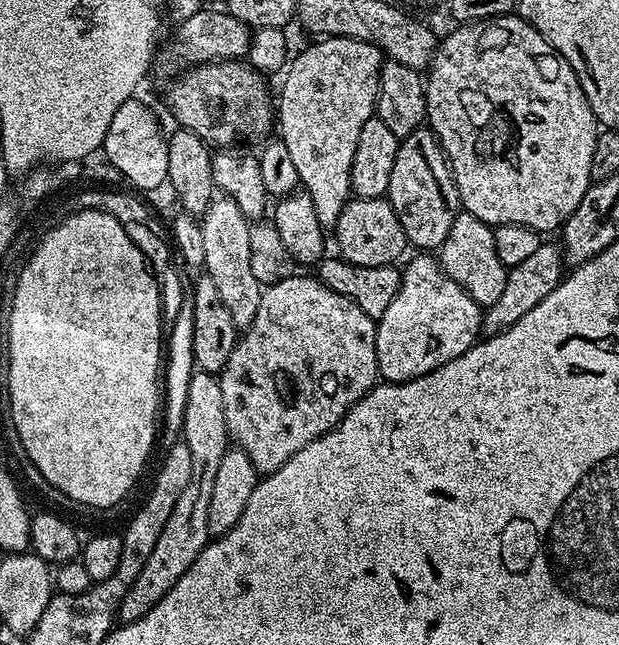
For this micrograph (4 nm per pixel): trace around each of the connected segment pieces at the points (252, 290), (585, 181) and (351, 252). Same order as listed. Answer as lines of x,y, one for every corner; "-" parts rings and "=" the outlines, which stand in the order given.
216,194
209,200
206,210
200,217
200,223
204,238
205,273
214,282
218,296
230,312
233,324
238,330
246,329
258,312
258,303
263,292
262,285
251,272
250,222
230,197
=
518,14
496,16
492,20
479,20
473,24
461,24
453,27
453,32
448,37
441,39
436,45
436,53
432,56
432,62
426,69
426,117
427,127
432,129
436,140
440,143
440,149
444,151
444,159
447,160
450,169
450,180
456,184
456,192
460,195
459,207
465,212
474,214
482,222
489,226
498,224
517,224
532,228
535,232
547,234
559,229
578,210
578,202
586,194
588,185
593,183
590,174
590,162
594,159
594,142
598,131
598,121
578,78
572,67
567,64
560,55
=
387,198
349,199
344,205
342,214
338,214
338,222
334,229
336,248
339,259
354,266
386,266
395,265
396,259
409,247
402,224
390,206

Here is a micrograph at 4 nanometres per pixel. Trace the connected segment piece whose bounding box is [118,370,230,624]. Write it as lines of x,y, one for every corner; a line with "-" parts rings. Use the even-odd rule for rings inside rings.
196,370
190,378
186,391
182,443
190,450
190,482
186,482
182,498
174,502
170,519
166,521
162,534
158,534
154,554
146,558
146,566
139,568
138,579
134,586
130,586
130,590
126,590
126,598
122,598
118,613
120,624
140,620
150,610
154,610
156,603
172,589
178,578
182,578
182,574
186,574
186,570
190,570
200,551
208,545
210,533
206,513
210,506
210,494
218,465
222,463
222,454
230,447
226,414
222,414
222,386
211,372

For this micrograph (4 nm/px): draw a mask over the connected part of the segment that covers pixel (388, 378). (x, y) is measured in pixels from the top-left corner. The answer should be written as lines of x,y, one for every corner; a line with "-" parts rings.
416,254
416,257
413,258
412,261
409,262
408,265
403,265
402,268
402,279
400,282
400,290
396,297
394,298
394,302
390,302
390,306
386,306
386,310
382,314
382,318
378,321
376,321
376,371
378,373
379,379
381,381
390,383
390,384
401,384
402,382
410,382
411,380
417,380
422,374
430,374
435,370
438,366
442,366
446,362
450,362
451,360
457,360
459,356
462,354
466,354
466,350
470,350
472,348
472,345
477,343
478,335
481,333
482,330
482,309
479,304
476,304
474,302
474,298
470,298
470,294
466,294
466,290
462,290
462,286
458,286
458,282
454,282
451,280
447,274
444,273
444,271
440,268
440,262
439,259
435,255
432,254

